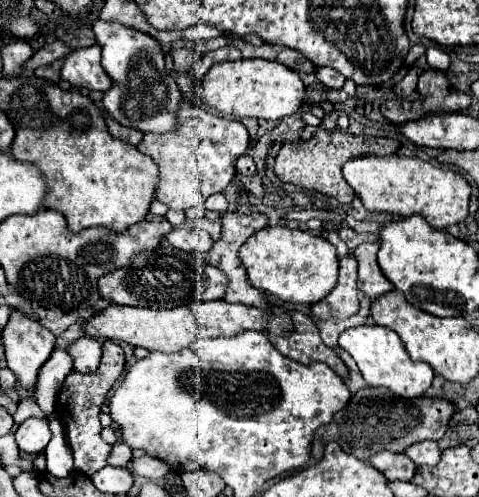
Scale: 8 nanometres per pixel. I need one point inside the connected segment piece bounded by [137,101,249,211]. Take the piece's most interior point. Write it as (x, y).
(198, 158)

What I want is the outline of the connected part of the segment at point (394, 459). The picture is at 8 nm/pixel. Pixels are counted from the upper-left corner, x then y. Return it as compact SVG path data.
M377 453L371 457L371 465L379 469L387 481L411 481L415 475L415 463L407 455L397 453Z

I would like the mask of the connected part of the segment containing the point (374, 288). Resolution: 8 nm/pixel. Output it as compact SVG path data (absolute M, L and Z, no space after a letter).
M363 243L355 249L355 257L359 263L359 291L367 297L381 297L393 289L391 281L383 275L377 265L377 251L379 243Z

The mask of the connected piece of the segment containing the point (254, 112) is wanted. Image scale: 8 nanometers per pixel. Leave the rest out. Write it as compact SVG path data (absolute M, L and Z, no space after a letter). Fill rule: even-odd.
M239 59L217 63L209 69L203 83L199 83L199 91L195 91L195 94L211 109L217 109L223 115L257 117L267 121L289 117L307 103L307 89L301 77L285 65L265 59Z

